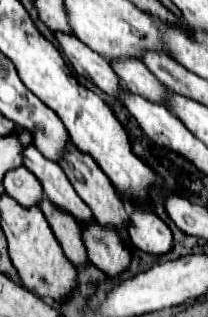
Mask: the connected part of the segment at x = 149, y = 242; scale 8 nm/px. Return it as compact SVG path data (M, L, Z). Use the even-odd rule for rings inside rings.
M129 206L129 218L129 236L139 250L153 256L163 256L173 250L173 234L155 212L141 206Z

